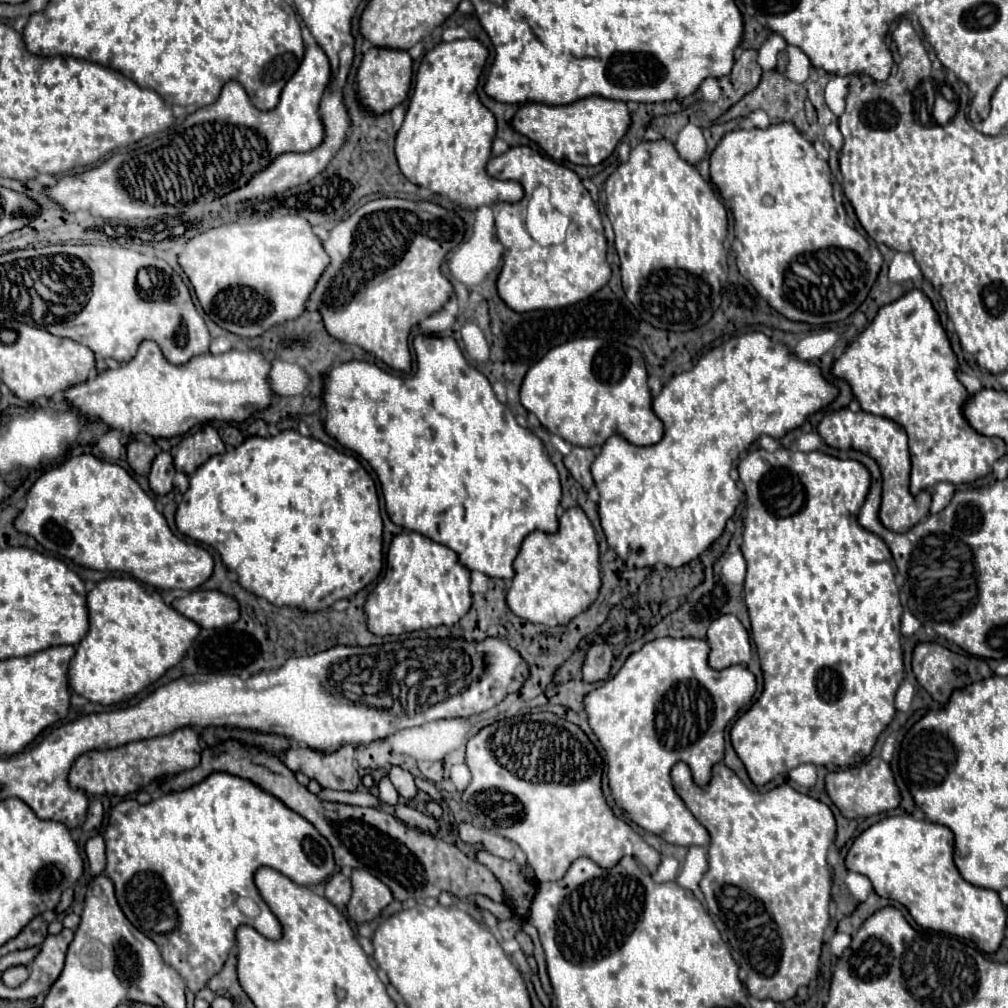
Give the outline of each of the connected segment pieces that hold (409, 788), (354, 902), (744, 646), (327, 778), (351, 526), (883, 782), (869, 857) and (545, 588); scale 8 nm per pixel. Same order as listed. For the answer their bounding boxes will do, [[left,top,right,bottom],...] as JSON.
[[395,768,417,798],[347,870,393,924],[707,614,751,670],[279,744,359,790],[175,430,383,612],[825,758,899,818],[845,814,1005,954],[505,508,601,624]]

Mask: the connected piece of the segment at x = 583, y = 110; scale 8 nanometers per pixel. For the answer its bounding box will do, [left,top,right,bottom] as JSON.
[511,96,629,166]

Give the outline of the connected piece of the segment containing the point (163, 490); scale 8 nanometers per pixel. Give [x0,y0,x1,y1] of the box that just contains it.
[149,452,175,494]

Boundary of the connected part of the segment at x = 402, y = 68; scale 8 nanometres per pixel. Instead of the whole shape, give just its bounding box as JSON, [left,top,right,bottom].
[357,48,411,116]

